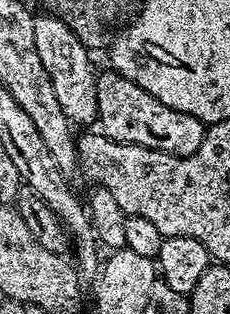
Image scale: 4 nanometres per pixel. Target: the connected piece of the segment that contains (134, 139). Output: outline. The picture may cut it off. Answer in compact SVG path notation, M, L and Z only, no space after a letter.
M107 71L104 77L102 74L98 92L105 95L101 101L101 129L112 141L149 147L162 153L176 153L179 157L193 155L201 147L205 136L204 122L193 115L173 111L173 107L165 107L165 103L137 83L114 71Z

